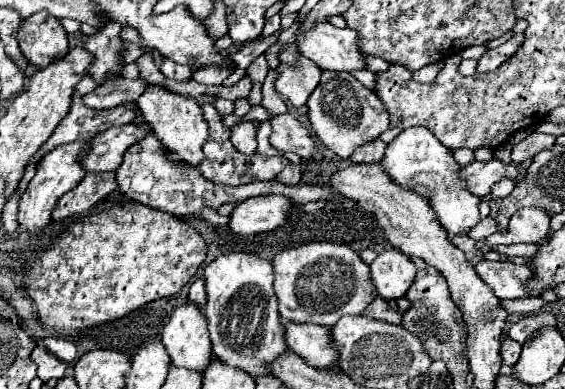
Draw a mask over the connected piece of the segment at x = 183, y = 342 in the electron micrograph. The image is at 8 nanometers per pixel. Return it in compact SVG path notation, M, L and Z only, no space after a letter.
M191 302L173 310L163 328L161 342L171 356L171 362L181 368L201 372L213 356L205 314Z

